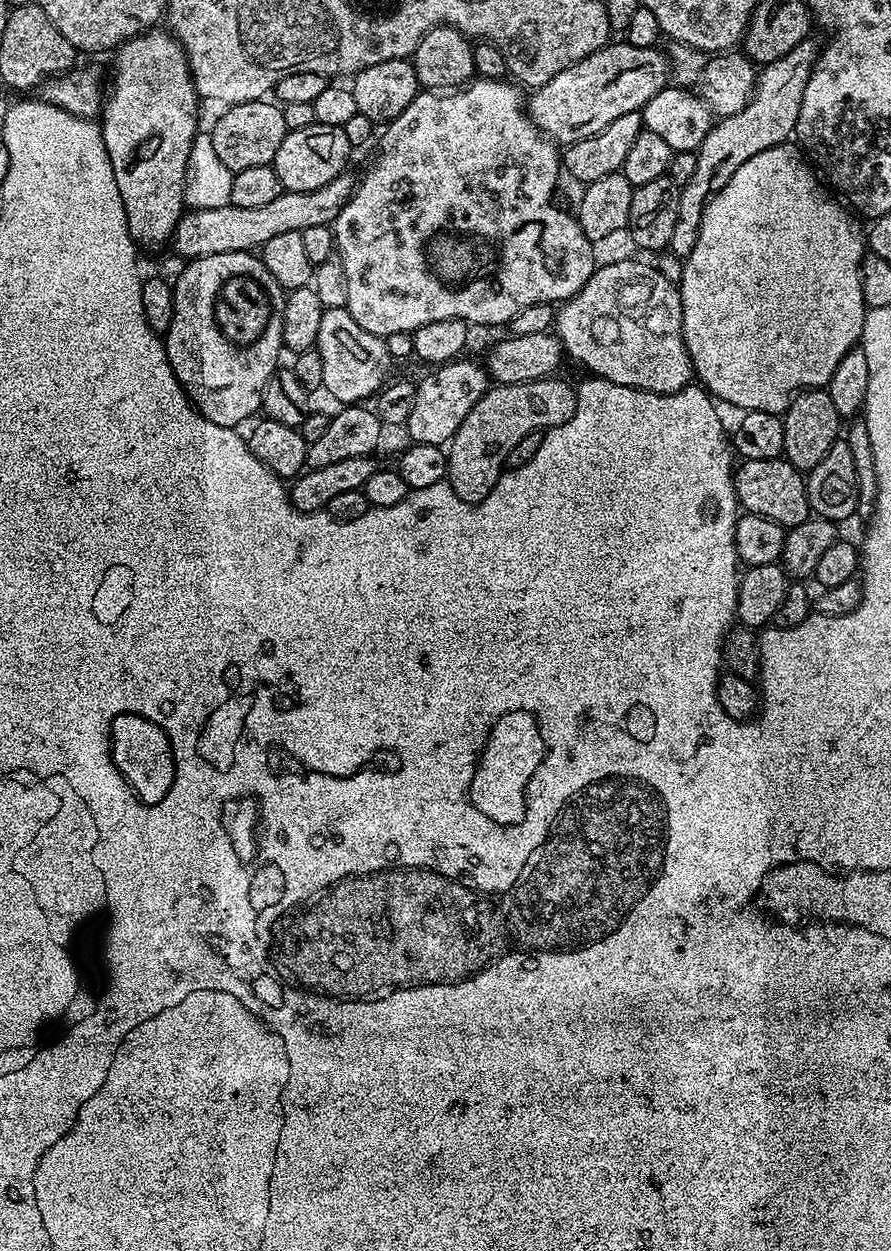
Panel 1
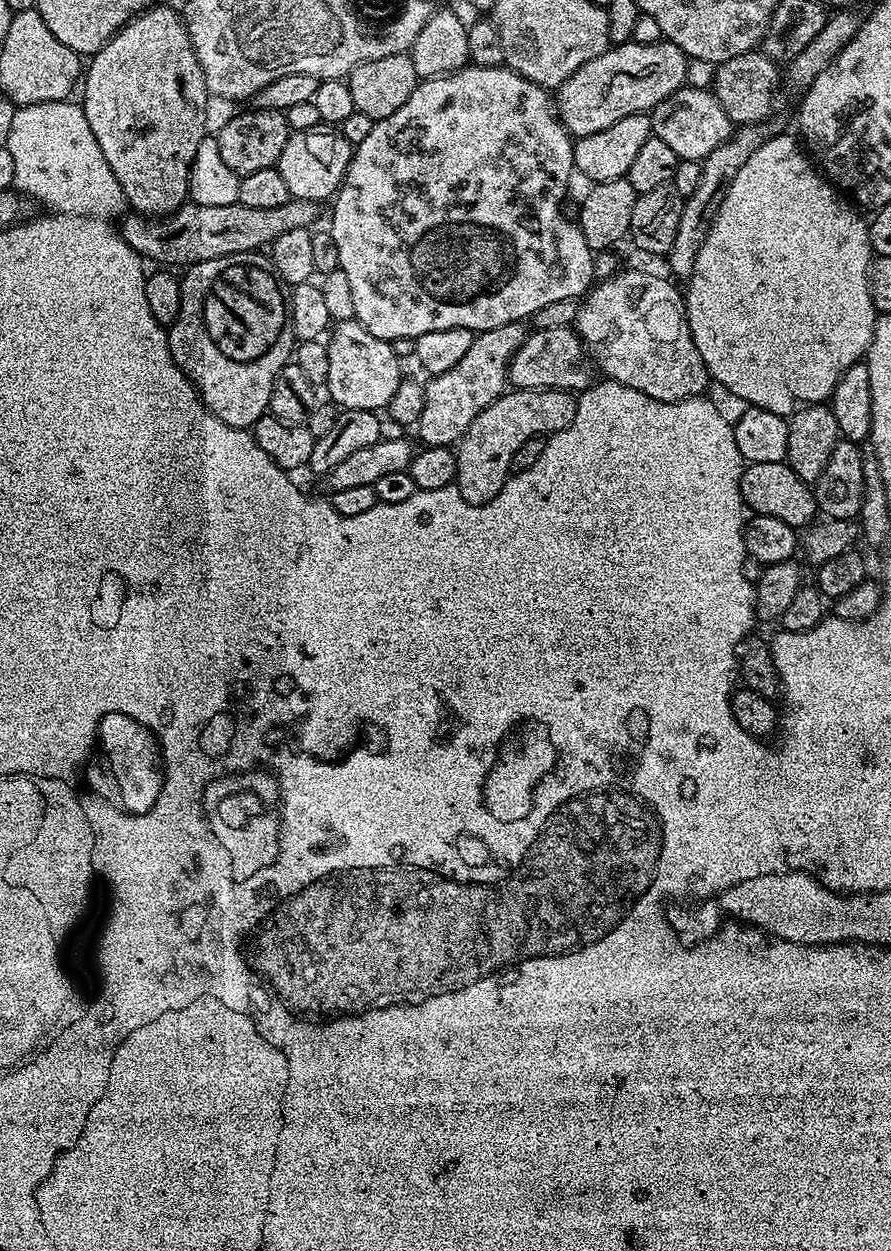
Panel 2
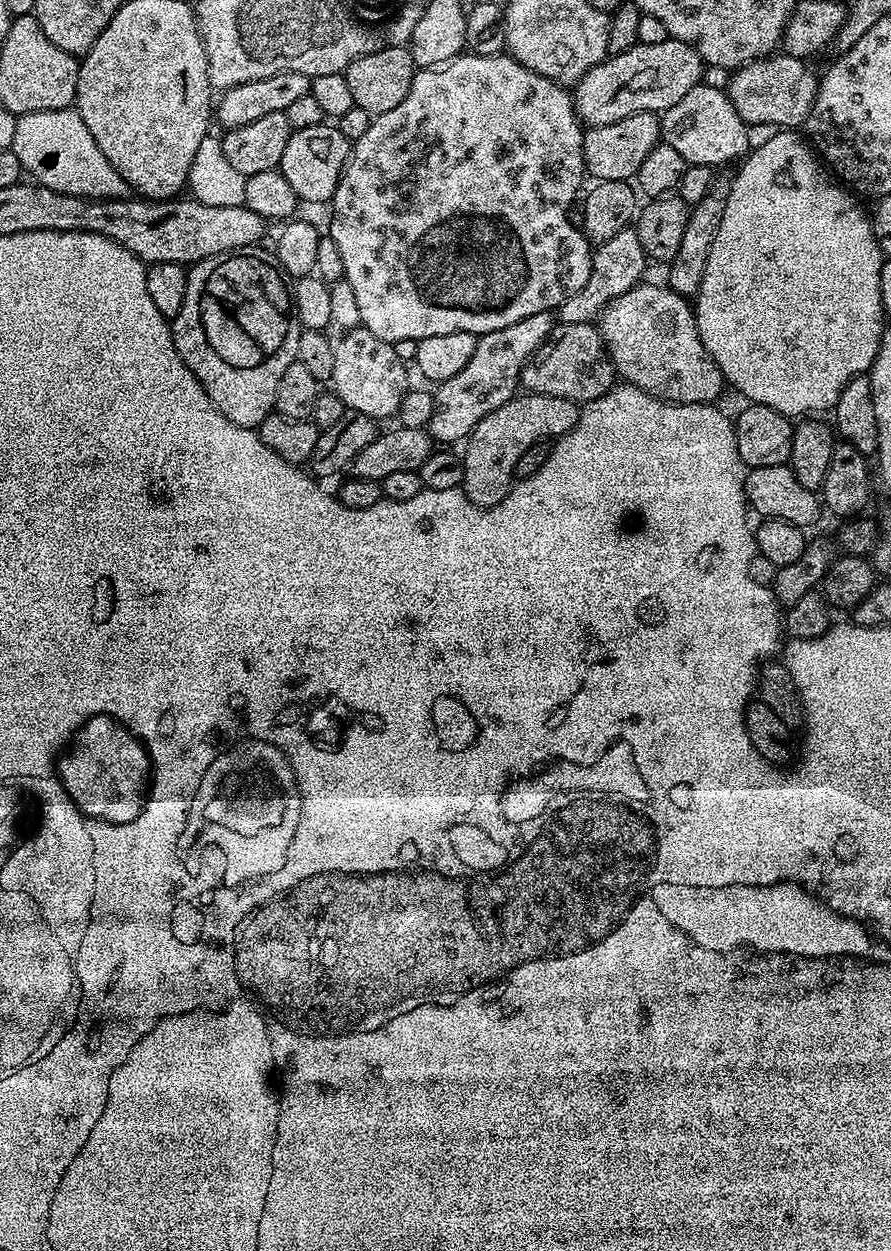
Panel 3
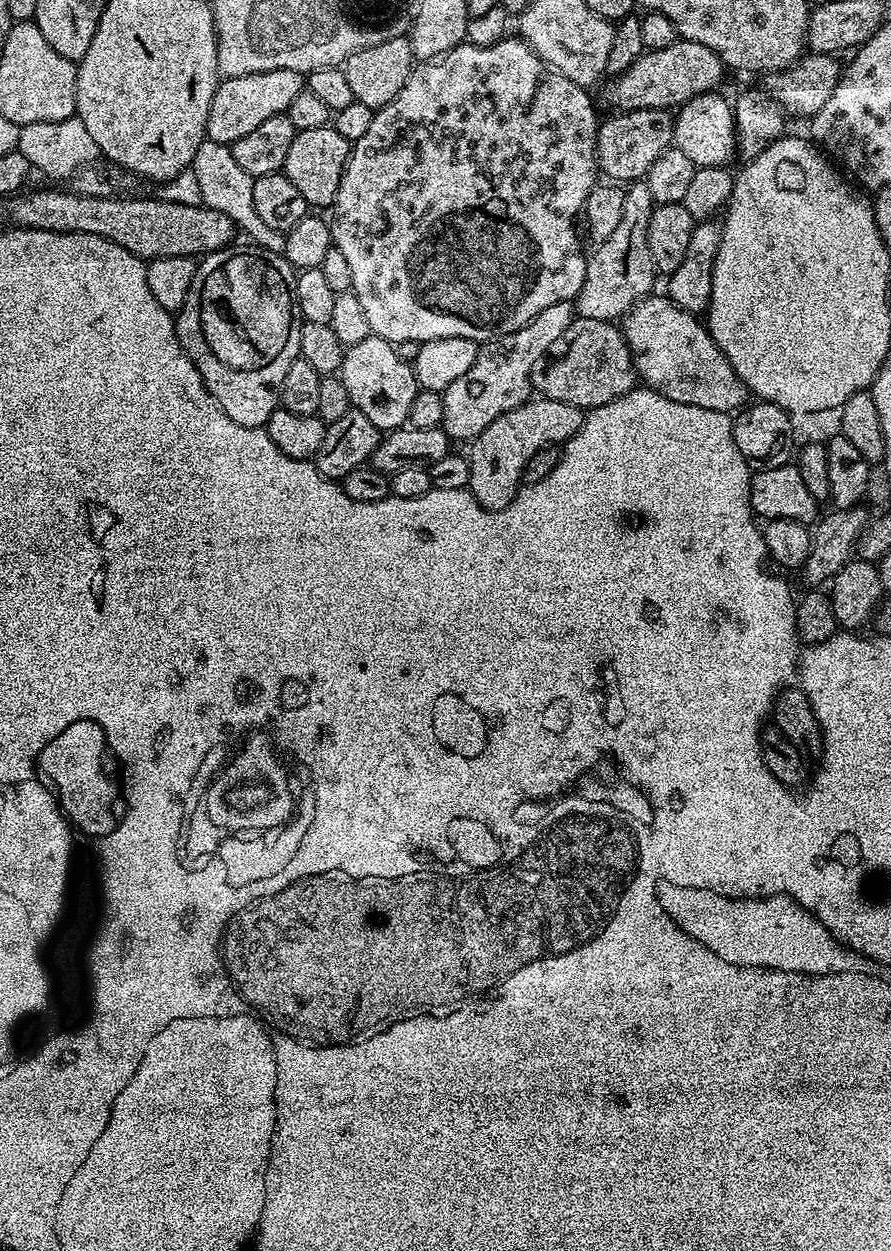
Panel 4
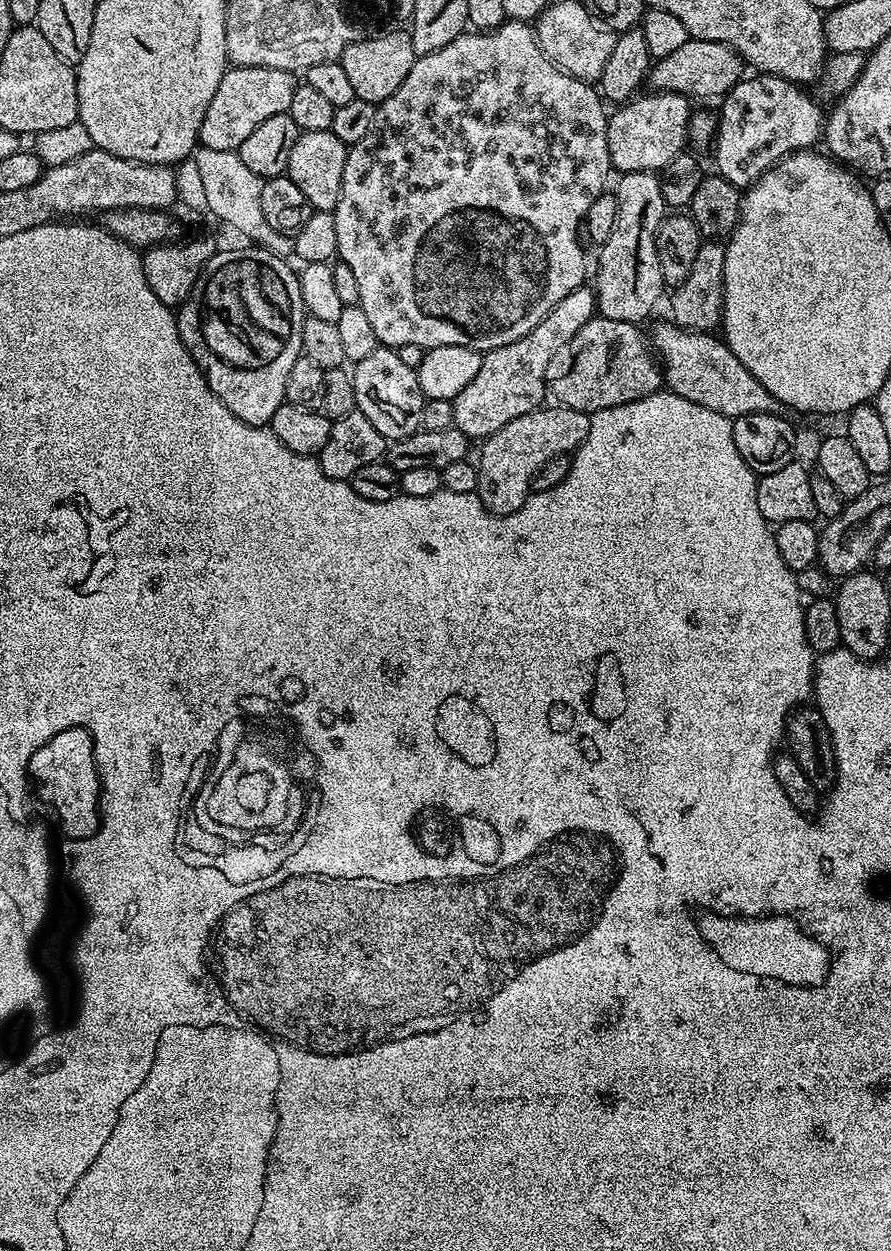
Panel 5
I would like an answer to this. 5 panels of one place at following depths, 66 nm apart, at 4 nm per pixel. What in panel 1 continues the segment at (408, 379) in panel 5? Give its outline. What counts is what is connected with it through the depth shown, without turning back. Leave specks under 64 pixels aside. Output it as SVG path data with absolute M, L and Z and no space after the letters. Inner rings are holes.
M347 307L324 310L314 350L322 358L323 391L341 400L341 405L356 406L367 401L364 400L367 396L368 399L375 397L389 379L390 357L384 345L384 337L370 334L370 330L362 330L362 326L354 322Z

